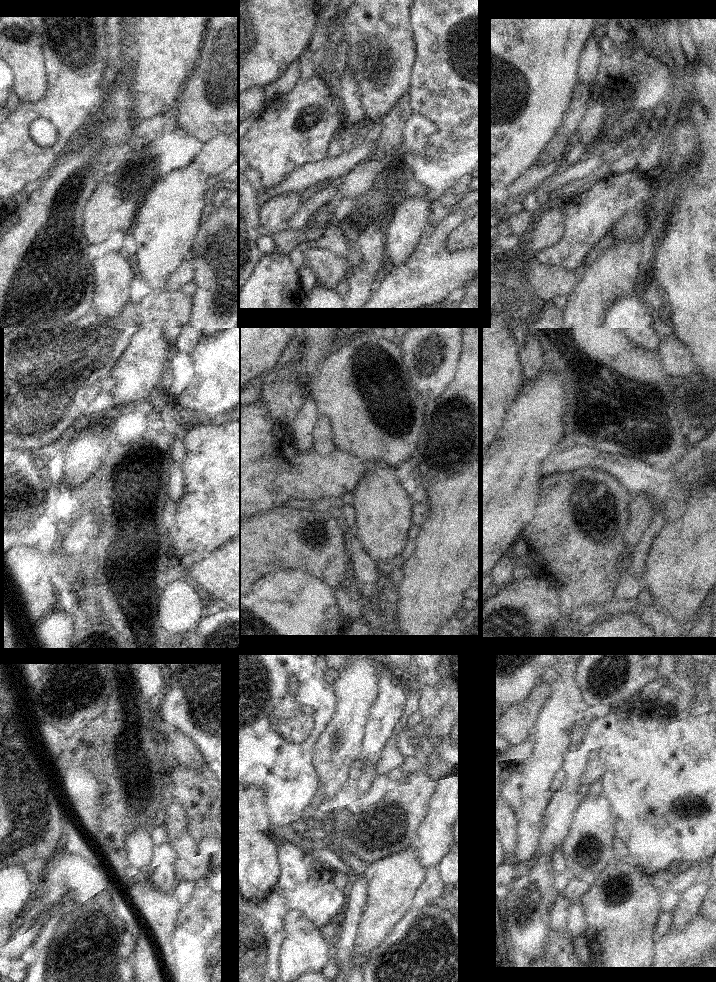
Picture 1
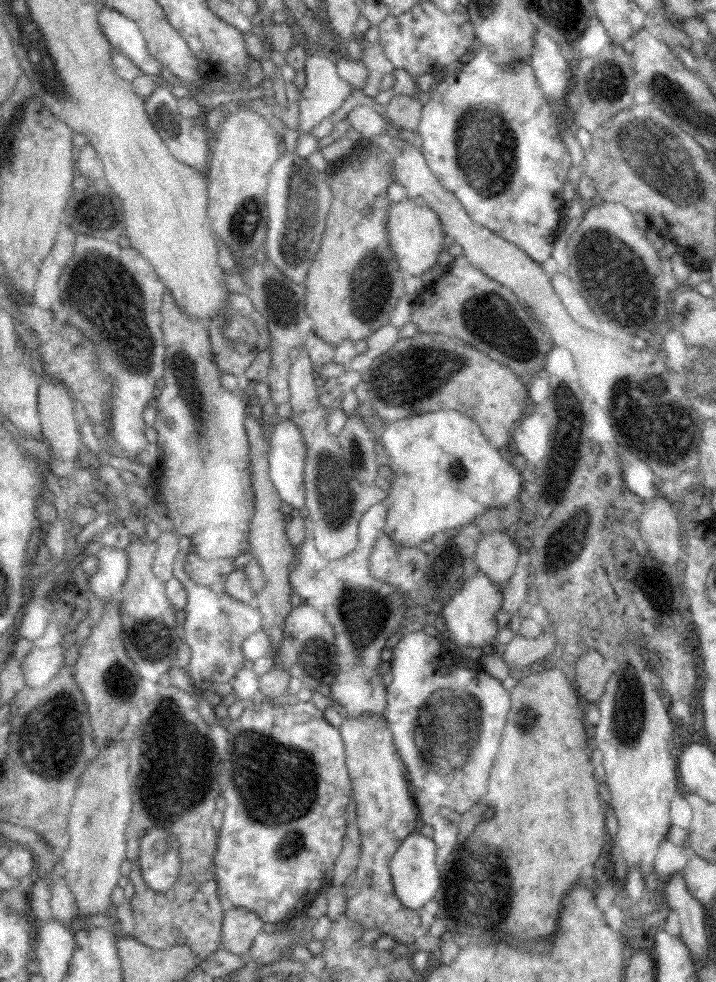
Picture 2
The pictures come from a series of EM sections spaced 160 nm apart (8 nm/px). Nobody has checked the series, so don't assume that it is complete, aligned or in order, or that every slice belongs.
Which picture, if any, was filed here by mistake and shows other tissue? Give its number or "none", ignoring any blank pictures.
none

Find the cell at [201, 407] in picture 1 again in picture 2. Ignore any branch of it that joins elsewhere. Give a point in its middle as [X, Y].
[488, 135]

